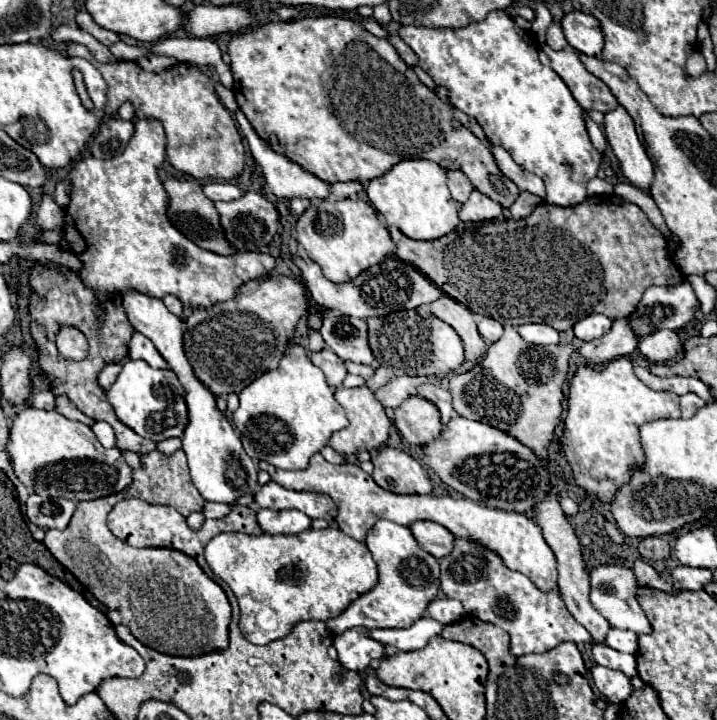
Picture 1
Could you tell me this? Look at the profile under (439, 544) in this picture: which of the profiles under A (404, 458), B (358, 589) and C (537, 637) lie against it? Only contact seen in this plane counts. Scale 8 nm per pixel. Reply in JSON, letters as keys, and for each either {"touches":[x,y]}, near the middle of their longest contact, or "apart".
{"A":"apart","B":"apart","C":{"touches":[450,551]}}

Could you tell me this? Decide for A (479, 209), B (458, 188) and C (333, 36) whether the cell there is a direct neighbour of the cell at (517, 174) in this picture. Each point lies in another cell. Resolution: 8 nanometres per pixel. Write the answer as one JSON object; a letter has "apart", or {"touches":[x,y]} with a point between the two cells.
{"A":"apart","B":"apart","C":{"touches":[501,170]}}

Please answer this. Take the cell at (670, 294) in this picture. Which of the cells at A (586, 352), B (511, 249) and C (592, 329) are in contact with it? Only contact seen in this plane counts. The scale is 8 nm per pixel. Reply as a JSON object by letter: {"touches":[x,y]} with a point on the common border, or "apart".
{"A":{"touches":[634,327]},"B":{"touches":[657,285]},"C":"apart"}

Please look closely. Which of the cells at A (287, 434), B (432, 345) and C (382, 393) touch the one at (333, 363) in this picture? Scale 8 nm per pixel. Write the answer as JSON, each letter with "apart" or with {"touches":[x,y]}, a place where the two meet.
{"A":{"touches":[321,371]},"B":"apart","C":"apart"}

